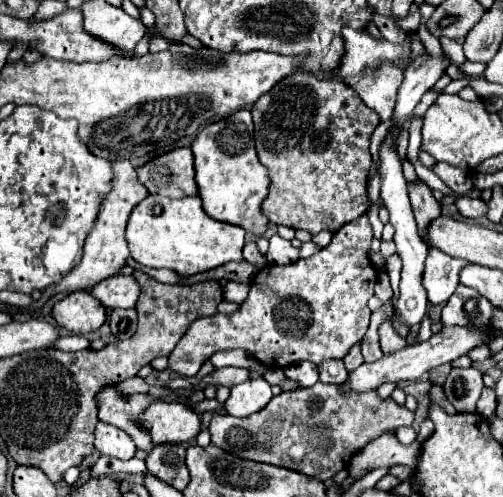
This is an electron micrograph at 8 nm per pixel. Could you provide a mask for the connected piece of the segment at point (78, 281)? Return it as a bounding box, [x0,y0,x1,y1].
[50,161,150,297]

